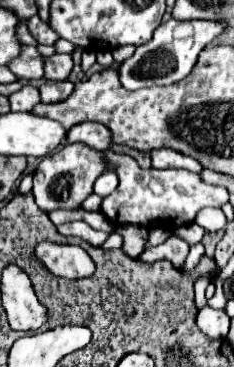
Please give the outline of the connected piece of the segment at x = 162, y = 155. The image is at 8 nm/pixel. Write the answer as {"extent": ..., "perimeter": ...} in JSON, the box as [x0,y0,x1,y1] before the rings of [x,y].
{"extent":[150,149,202,173],"perimeter":[[[152,149],[150,157],[152,157],[152,167],[156,167],[156,169],[182,167],[182,169],[188,169],[188,171],[194,171],[194,173],[202,171],[202,165],[196,159],[182,155],[178,151],[172,151],[172,149]]]}

